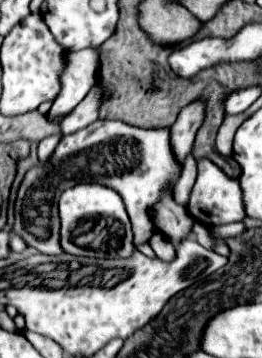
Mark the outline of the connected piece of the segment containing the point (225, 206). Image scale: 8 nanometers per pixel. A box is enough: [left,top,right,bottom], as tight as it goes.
[188,159,246,227]

